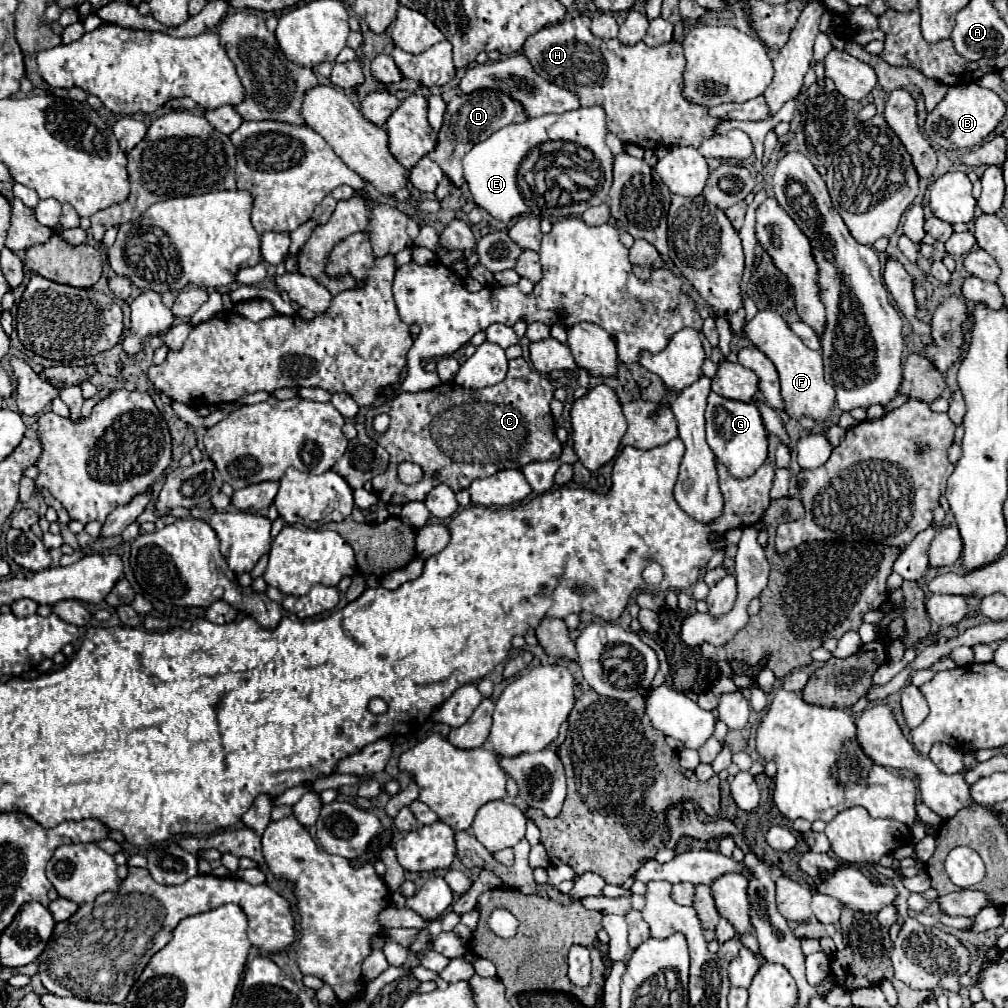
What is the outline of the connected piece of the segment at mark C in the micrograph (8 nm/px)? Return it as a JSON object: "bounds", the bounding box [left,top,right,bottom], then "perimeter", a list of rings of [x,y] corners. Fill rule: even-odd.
{"bounds":[365,357,561,505],"perimeter":[[[523,357],[511,359],[511,367],[509,373],[505,377],[505,381],[493,385],[493,387],[485,387],[485,389],[465,389],[459,387],[457,383],[441,383],[439,387],[433,387],[429,391],[419,391],[419,393],[401,393],[395,399],[383,403],[381,407],[373,407],[365,413],[365,431],[369,433],[369,437],[373,437],[373,441],[377,441],[381,447],[387,449],[387,453],[391,455],[389,459],[389,469],[377,477],[373,477],[373,491],[377,493],[377,497],[383,503],[397,503],[397,505],[405,505],[409,501],[425,501],[427,493],[439,485],[445,483],[449,485],[455,493],[469,489],[471,481],[479,479],[479,477],[489,477],[491,473],[495,473],[501,465],[507,465],[511,461],[513,469],[521,469],[533,461],[549,461],[549,459],[557,459],[561,455],[561,443],[555,435],[555,423],[553,423],[553,415],[551,415],[551,401],[553,401],[553,391],[555,387],[551,385],[549,379],[541,377],[541,373],[537,373]],[[377,413],[387,413],[391,417],[391,425],[387,429],[385,435],[377,435],[371,427],[371,421]],[[465,441],[469,445],[473,445],[473,451],[465,451],[459,445],[465,445]],[[477,445],[481,445],[481,449],[485,451],[483,457],[477,457]],[[409,461],[415,463],[423,469],[423,479],[415,485],[405,485],[397,479],[397,465]]]}

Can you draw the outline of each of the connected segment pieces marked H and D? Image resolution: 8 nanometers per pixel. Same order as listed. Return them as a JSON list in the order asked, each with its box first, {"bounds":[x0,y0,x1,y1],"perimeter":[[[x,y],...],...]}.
[{"bounds":[521,14,719,149],"perimeter":[[[582,14],[559,25],[549,25],[539,29],[535,35],[527,37],[521,53],[531,61],[533,71],[537,71],[547,81],[561,89],[569,89],[577,93],[583,107],[601,105],[607,113],[607,125],[613,135],[617,135],[623,143],[633,143],[641,149],[657,149],[671,145],[693,145],[699,147],[705,139],[715,135],[719,117],[709,115],[709,109],[703,105],[693,105],[683,95],[683,71],[685,57],[683,47],[677,43],[665,43],[659,47],[647,47],[643,41],[637,45],[623,45],[619,39],[603,41],[590,31],[591,18]]]},{"bounds":[431,89,527,187],"perimeter":[[[479,89],[469,95],[457,95],[447,103],[443,127],[439,131],[439,143],[437,143],[431,159],[443,169],[443,173],[449,177],[449,181],[455,187],[461,187],[465,183],[463,167],[461,167],[465,153],[473,145],[491,137],[497,129],[507,127],[511,123],[521,123],[525,119],[527,119],[527,113],[525,113],[523,105],[519,101],[513,101],[507,93],[501,93],[497,89]]]}]

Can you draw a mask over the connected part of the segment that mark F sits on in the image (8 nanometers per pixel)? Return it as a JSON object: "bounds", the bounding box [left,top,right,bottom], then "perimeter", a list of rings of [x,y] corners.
{"bounds":[745,311,835,421],"perimeter":[[[759,311],[747,325],[745,325],[747,339],[765,353],[771,363],[775,365],[779,379],[781,379],[781,395],[785,401],[787,415],[793,419],[801,419],[803,415],[825,421],[831,413],[831,405],[835,401],[835,389],[823,379],[823,363],[821,353],[809,349],[787,325],[787,321],[773,311]]]}

